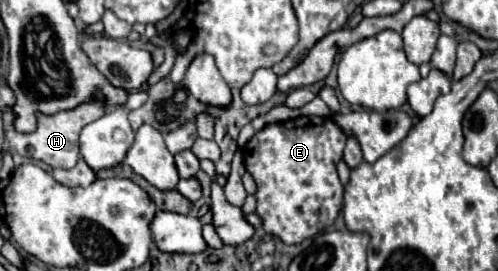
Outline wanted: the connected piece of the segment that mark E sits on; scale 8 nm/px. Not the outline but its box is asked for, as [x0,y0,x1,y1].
[244,117,346,245]

